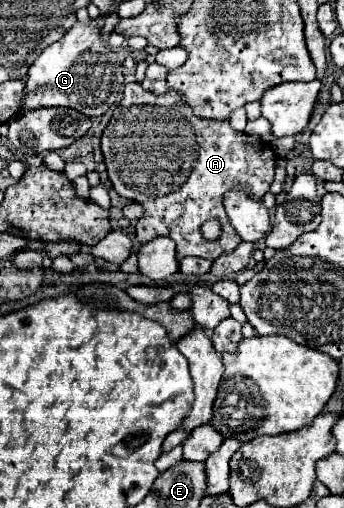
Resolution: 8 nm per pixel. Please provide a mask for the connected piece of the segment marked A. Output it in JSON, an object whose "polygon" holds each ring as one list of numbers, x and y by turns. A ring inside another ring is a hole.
{"polygon":[[139,83,125,85,123,101,113,111,111,121,103,131,101,149,115,191,129,201,145,203,145,215,137,221,137,241,145,245,155,237,169,237,177,243,177,259,193,255,213,261,219,255,233,251,241,243,241,237,227,219,223,207,223,193,231,187,245,185,253,193,253,197,263,197,263,193,273,181,277,161,275,153,271,151,271,145,231,129,229,121,197,117,175,89,169,89,165,95,155,95,145,91],[209,219,219,219,223,225,223,235,217,241,207,241,201,235,201,223]]}

